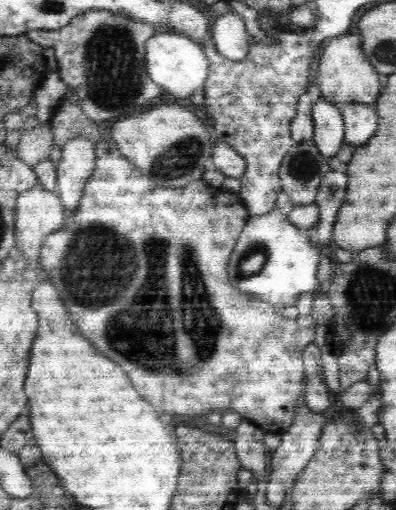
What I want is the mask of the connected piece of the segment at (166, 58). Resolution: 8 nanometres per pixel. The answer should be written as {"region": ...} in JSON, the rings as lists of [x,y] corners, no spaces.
{"region":[[[158,31],[145,45],[145,57],[148,75],[152,81],[162,86],[176,97],[188,97],[205,83],[208,77],[210,60],[204,52],[204,47],[196,39],[188,38],[186,34],[176,31]]]}

